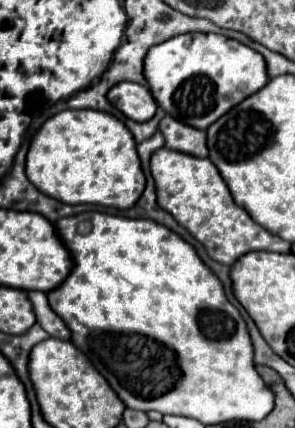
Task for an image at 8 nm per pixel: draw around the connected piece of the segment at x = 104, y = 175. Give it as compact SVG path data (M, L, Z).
M68 109L50 117L32 137L26 177L38 191L62 203L90 203L114 209L134 207L146 185L134 137L120 119L96 109Z

